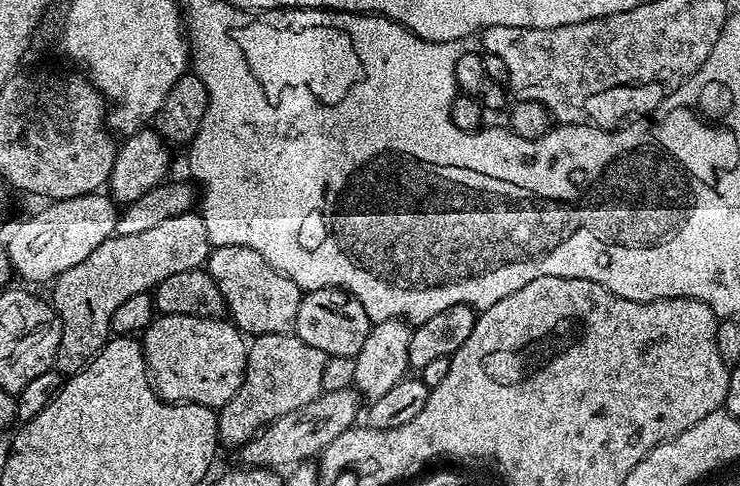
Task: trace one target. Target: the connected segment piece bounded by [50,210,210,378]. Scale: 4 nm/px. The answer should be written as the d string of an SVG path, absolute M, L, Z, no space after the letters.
M199 211L183 212L174 218L166 218L154 230L146 230L142 234L112 235L98 250L92 251L87 258L82 258L78 266L70 266L51 285L50 303L60 317L60 341L54 361L55 371L67 378L78 374L94 359L110 339L112 332L112 315L126 298L134 298L134 294L151 293L173 274L182 274L182 270L203 269L208 259L210 245L206 234L206 222L202 222Z

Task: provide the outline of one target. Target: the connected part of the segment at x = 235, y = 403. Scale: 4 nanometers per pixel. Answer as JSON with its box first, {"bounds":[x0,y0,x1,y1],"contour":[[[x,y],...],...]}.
{"bounds":[216,332,329,446],"contour":[[[283,332],[282,334],[266,334],[265,336],[257,336],[248,345],[248,361],[246,362],[246,370],[242,378],[242,386],[238,386],[238,394],[234,394],[234,398],[230,398],[230,402],[226,402],[218,409],[216,418],[216,434],[221,445],[233,444],[239,446],[246,443],[247,440],[252,439],[257,432],[275,422],[278,418],[282,418],[282,414],[290,414],[290,410],[298,410],[298,406],[306,406],[306,402],[314,402],[314,398],[320,395],[322,386],[322,370],[326,370],[326,362],[329,356],[322,350],[314,350],[314,346],[306,346],[306,342],[302,342],[295,334]]]}

